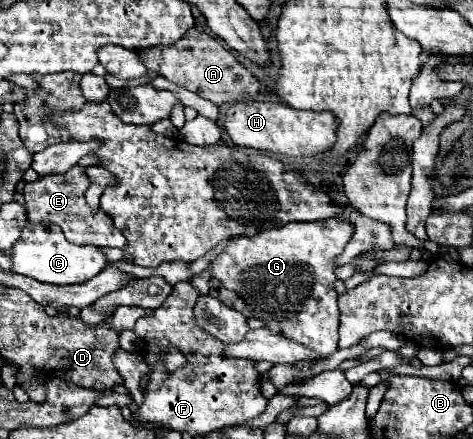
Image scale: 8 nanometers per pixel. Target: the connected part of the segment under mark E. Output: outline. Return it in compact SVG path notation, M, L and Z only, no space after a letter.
M75 166L73 170L65 174L47 174L41 176L39 180L25 184L23 196L25 196L25 208L27 208L27 218L31 222L53 222L61 226L65 238L73 244L91 244L91 246L115 246L123 248L125 246L125 236L113 228L113 222L105 212L91 210L85 204L85 190L89 186L89 178L85 176L85 170Z

